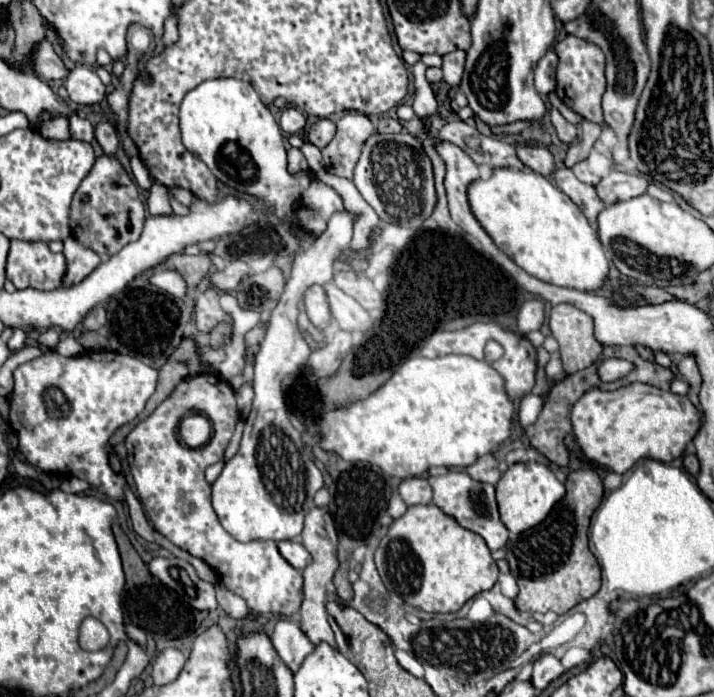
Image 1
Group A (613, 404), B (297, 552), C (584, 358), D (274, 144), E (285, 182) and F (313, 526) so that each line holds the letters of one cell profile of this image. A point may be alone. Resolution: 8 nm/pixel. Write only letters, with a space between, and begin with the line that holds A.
A
B
C
D E
F

